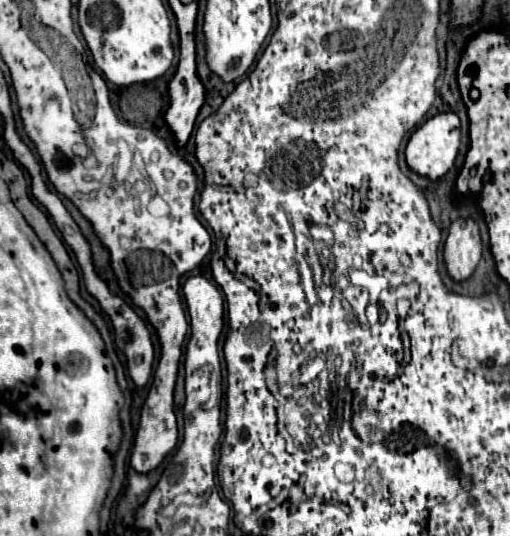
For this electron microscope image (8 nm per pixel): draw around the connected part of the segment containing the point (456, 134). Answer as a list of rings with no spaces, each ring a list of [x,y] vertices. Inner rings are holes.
[[[438,113],[434,117],[430,117],[424,125],[420,125],[410,135],[408,145],[406,145],[406,165],[420,177],[436,181],[454,165],[458,147],[460,147],[460,119],[458,119],[458,115],[456,113]]]

